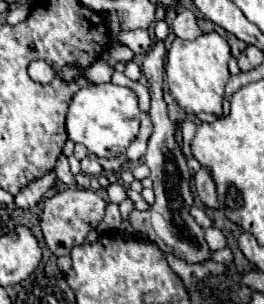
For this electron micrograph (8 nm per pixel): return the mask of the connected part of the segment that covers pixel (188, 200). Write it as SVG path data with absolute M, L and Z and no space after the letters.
M156 39L152 49L146 53L144 65L142 65L142 73L148 79L148 91L150 91L150 99L152 99L152 107L150 107L150 117L154 123L154 133L150 135L148 141L148 149L144 155L144 163L150 167L152 173L152 181L154 181L154 195L156 195L156 203L152 205L152 211L158 211L166 223L168 229L174 237L174 243L168 245L164 243L154 231L148 233L148 237L162 249L162 251L170 251L174 255L178 255L180 259L186 259L190 263L200 263L210 259L210 249L204 241L204 231L202 227L190 217L188 209L194 205L194 197L190 191L190 171L186 167L186 159L182 155L182 149L176 145L176 137L174 137L174 123L168 117L168 105L162 97L162 77L164 77L164 57L166 57L166 49L164 49L164 41Z

